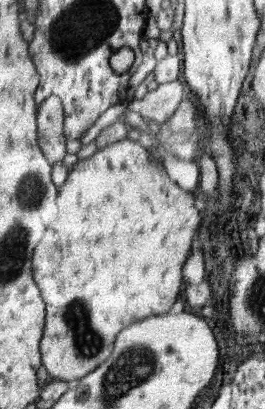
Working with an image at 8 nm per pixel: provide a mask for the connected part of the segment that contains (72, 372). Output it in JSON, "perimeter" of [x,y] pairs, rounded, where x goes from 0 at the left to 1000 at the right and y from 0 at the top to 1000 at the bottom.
{"perimeter":[[[457,340],[434,345],[332,386],[294,391],[291,401],[260,418],[253,440],[223,460],[215,535],[185,550],[158,589],[128,609],[121,628],[121,667],[128,687],[143,692],[155,724],[174,743],[170,812],[151,831],[158,888],[185,912],[185,929],[279,936],[287,929],[313,929],[321,919],[385,892],[419,870],[434,848],[438,822],[460,804],[521,780],[551,780],[566,773],[592,773],[642,760],[657,736],[672,731],[687,711],[687,653],[717,623],[725,584],[740,565],[755,560],[762,526],[732,506],[725,469],[687,462],[638,428],[611,396],[585,391],[562,372],[547,340],[491,342]]]}

